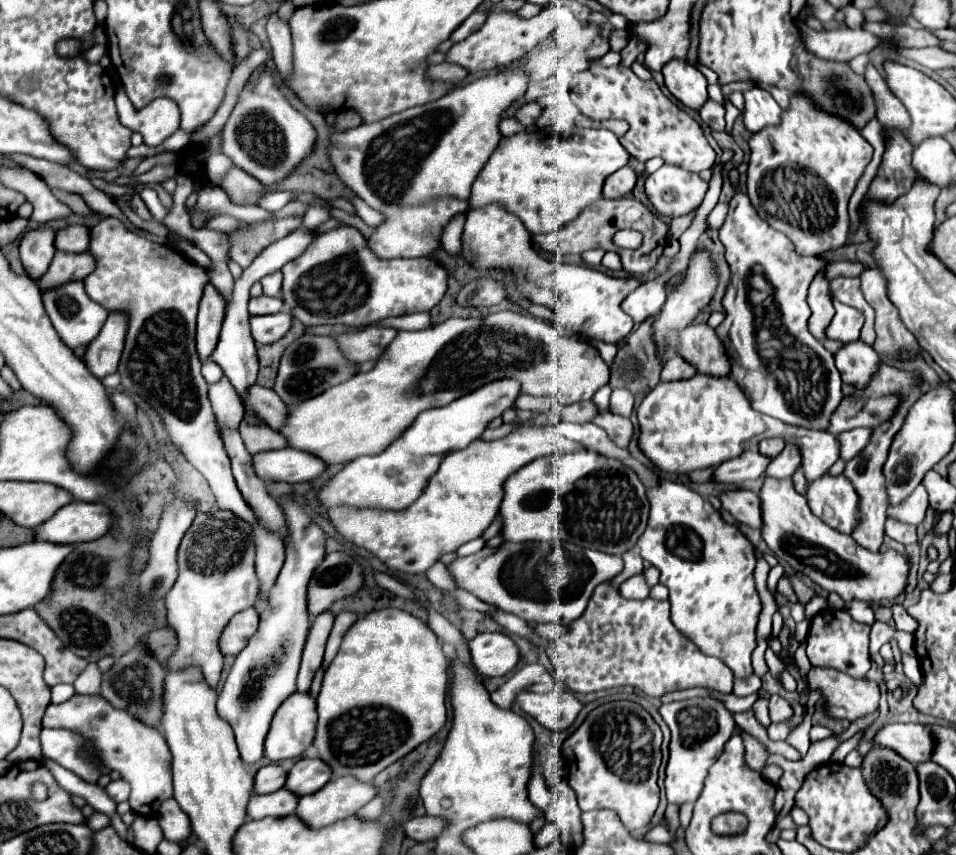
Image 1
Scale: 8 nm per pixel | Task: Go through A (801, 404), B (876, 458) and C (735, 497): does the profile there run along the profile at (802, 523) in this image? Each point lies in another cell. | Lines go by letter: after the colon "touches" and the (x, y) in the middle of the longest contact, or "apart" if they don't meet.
A: apart
B: touches (862, 546)
C: touches (760, 510)

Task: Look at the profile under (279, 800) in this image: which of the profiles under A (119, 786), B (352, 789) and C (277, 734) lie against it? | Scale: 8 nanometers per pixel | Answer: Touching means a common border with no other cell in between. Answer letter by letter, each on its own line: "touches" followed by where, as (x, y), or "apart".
A: apart
B: touches (297, 804)
C: apart

